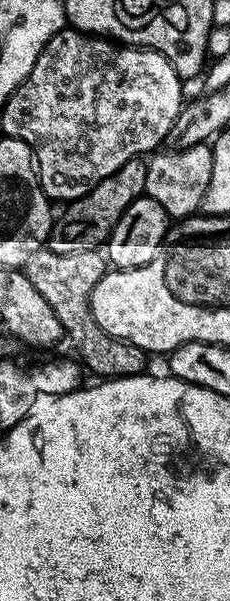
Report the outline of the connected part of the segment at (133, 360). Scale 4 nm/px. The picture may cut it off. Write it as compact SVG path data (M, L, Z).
M43 249L32 253L32 257L24 268L24 278L32 281L32 285L36 285L36 293L40 293L40 297L44 297L44 301L48 301L48 305L52 305L52 313L56 313L68 343L70 339L71 345L78 350L79 356L77 355L77 358L83 368L89 374L91 371L92 374L98 375L94 377L123 379L124 377L143 374L147 370L146 359L148 359L148 352L128 341L104 333L104 329L100 329L100 325L96 325L96 317L92 317L90 298L92 297L92 289L96 289L96 281L100 281L100 277L104 277L107 270L107 256L98 249L85 251L84 253L64 253L63 255L58 255L55 251L49 249Z

